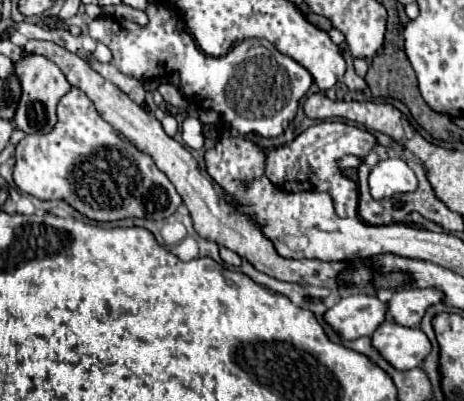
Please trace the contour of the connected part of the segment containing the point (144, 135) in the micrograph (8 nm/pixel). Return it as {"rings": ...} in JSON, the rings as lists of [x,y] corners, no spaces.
{"rings":[[[29,41],[25,45],[25,49],[29,53],[39,53],[39,55],[45,55],[47,59],[51,59],[65,73],[67,81],[71,85],[79,87],[95,103],[99,115],[107,123],[111,123],[125,137],[129,137],[139,149],[143,149],[145,153],[149,153],[153,157],[155,165],[175,185],[177,193],[181,195],[183,203],[187,205],[187,209],[191,213],[195,231],[203,239],[215,241],[217,245],[235,251],[239,257],[247,259],[255,269],[259,269],[271,277],[277,277],[281,281],[291,281],[291,283],[301,283],[301,285],[317,285],[317,287],[327,287],[327,289],[337,287],[335,277],[337,277],[337,271],[343,267],[343,263],[339,263],[339,261],[327,263],[327,261],[317,261],[317,259],[293,261],[293,259],[279,257],[273,249],[273,243],[261,233],[261,229],[247,215],[243,215],[235,205],[225,201],[223,189],[211,179],[211,175],[205,169],[199,167],[199,163],[193,159],[193,155],[181,143],[177,143],[173,137],[165,135],[165,131],[163,131],[161,123],[155,119],[155,115],[151,111],[143,109],[141,105],[131,105],[127,109],[127,103],[135,103],[135,101],[131,101],[119,87],[115,87],[111,81],[107,81],[97,71],[93,71],[85,59],[81,59],[75,53],[63,49],[55,43],[49,43],[49,41]]]}

